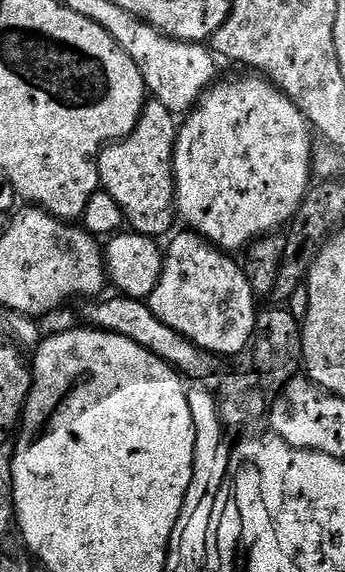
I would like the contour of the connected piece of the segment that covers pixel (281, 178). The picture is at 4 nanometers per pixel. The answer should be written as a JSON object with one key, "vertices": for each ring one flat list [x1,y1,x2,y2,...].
{"vertices":[[248,76,252,78,236,78,233,82,217,81,208,87,203,94,200,95,199,102,192,107,190,113,179,123,178,133,176,136,176,147,174,148,174,156,172,157,172,175,176,181,176,212,182,219,189,231,195,232,201,238,208,239,213,246,225,251,236,252,232,250,243,251,252,245,257,238,272,236,277,233,276,230,287,227,292,221,292,217,300,211,300,205,304,203,310,189,310,183,314,178,312,169,312,156,314,153,314,145,312,146,312,138,314,139,314,131,312,124,307,116,299,110,295,104,280,91,275,84,268,81,263,76]]}

